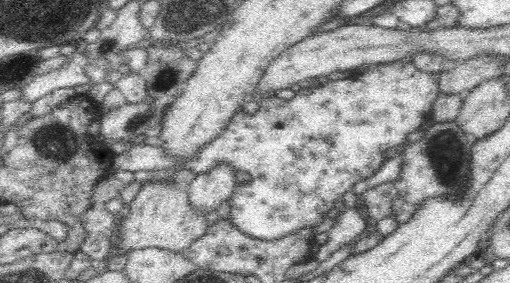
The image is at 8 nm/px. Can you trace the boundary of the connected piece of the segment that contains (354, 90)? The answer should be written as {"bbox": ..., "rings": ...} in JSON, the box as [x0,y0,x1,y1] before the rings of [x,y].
{"bbox":[186,59,442,242],"rings":[[[407,59],[389,62],[386,64],[373,64],[361,71],[355,73],[354,76],[349,79],[339,79],[339,81],[328,81],[327,83],[316,86],[313,89],[302,89],[295,94],[290,100],[278,98],[275,96],[269,96],[258,100],[259,111],[255,115],[247,115],[247,113],[241,110],[233,121],[229,123],[229,127],[223,131],[214,142],[206,145],[194,160],[186,163],[186,169],[193,171],[195,175],[201,175],[209,173],[212,169],[215,169],[218,165],[227,164],[233,174],[237,171],[247,173],[251,179],[246,183],[240,182],[236,179],[234,191],[228,202],[229,220],[235,228],[247,234],[249,238],[253,238],[259,241],[274,242],[284,238],[285,236],[294,236],[303,230],[311,230],[317,227],[319,223],[328,221],[331,210],[335,210],[335,203],[339,201],[343,202],[343,195],[349,193],[360,182],[365,181],[368,177],[374,176],[387,161],[387,151],[389,149],[396,149],[396,151],[402,150],[407,147],[409,142],[409,135],[411,133],[420,130],[425,124],[433,125],[431,115],[433,115],[433,107],[435,107],[435,101],[437,97],[442,93],[439,85],[440,73],[425,73],[419,71],[411,62],[407,62]]]}

